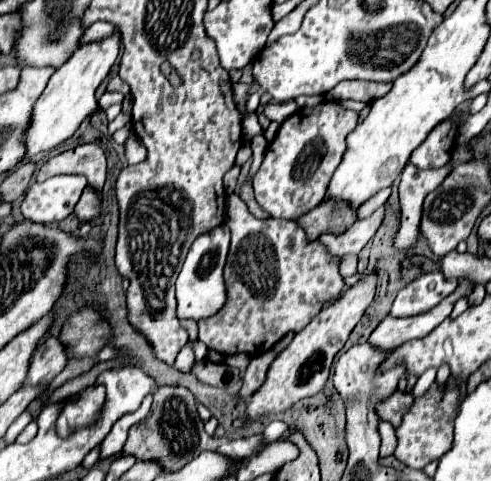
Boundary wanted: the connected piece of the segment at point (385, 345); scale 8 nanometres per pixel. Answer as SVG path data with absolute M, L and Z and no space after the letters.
M459 282L455 294L451 294L451 298L447 298L447 302L439 302L439 306L435 306L435 310L429 310L427 314L419 314L415 318L391 318L391 316L387 316L371 332L369 344L377 350L393 350L395 346L407 342L407 340L427 336L435 326L439 326L451 314L455 300L461 296L469 296L471 290L473 290L471 282Z

